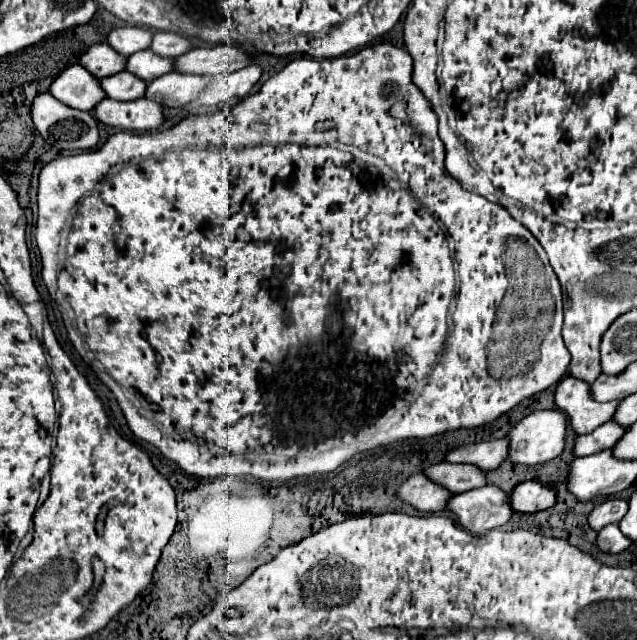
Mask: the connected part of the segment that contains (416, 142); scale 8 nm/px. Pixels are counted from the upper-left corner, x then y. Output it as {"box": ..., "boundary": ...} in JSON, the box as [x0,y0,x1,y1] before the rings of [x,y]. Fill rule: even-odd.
{"box":[36,43,570,481],"boundary":[[[376,43],[376,45],[370,45],[370,47],[366,47],[366,49],[362,49],[362,51],[358,51],[358,53],[354,53],[354,55],[342,55],[342,57],[334,57],[334,59],[308,59],[308,57],[302,57],[302,59],[294,59],[294,61],[292,61],[292,63],[288,63],[288,65],[286,65],[286,67],[284,67],[284,69],[282,69],[282,71],[278,71],[278,73],[276,73],[276,75],[272,75],[272,77],[270,77],[270,79],[268,79],[268,81],[264,81],[264,85],[262,85],[262,87],[260,87],[260,91],[258,91],[258,93],[254,93],[254,95],[248,95],[248,97],[246,97],[246,99],[244,99],[244,101],[240,101],[240,103],[238,103],[238,105],[236,105],[236,107],[232,107],[232,109],[224,109],[224,111],[214,111],[214,113],[206,113],[206,115],[190,115],[190,117],[186,117],[186,119],[182,119],[182,121],[180,121],[180,123],[176,123],[176,125],[174,125],[174,127],[172,127],[172,129],[168,129],[168,131],[160,131],[160,133],[144,133],[144,135],[142,135],[142,133],[126,133],[126,131],[120,131],[120,133],[114,133],[114,135],[110,135],[110,137],[108,137],[108,141],[106,141],[106,143],[104,143],[104,145],[102,145],[102,147],[100,147],[100,149],[96,149],[96,151],[86,151],[86,153],[78,153],[78,155],[70,155],[70,157],[58,157],[58,159],[54,159],[54,161],[50,161],[50,163],[46,163],[46,165],[44,165],[44,167],[42,167],[42,171],[40,171],[40,179],[38,179],[38,183],[40,183],[40,185],[38,185],[38,218],[37,218],[37,222],[36,222],[36,243],[37,243],[37,245],[38,245],[38,249],[40,249],[40,257],[42,257],[42,279],[44,279],[44,283],[46,283],[46,287],[47,287],[47,289],[48,289],[48,292],[49,292],[49,294],[50,294],[50,295],[52,295],[52,299],[54,299],[54,301],[55,301],[55,302],[56,302],[56,303],[57,303],[57,304],[58,304],[58,307],[60,307],[60,313],[62,313],[62,315],[66,315],[66,317],[69,317],[69,318],[70,318],[70,319],[66,319],[66,329],[68,329],[68,335],[70,335],[70,339],[72,339],[72,343],[74,343],[74,347],[76,347],[76,349],[78,349],[78,353],[82,353],[82,357],[86,357],[86,363],[87,363],[87,364],[88,364],[88,365],[89,365],[89,366],[90,366],[90,367],[91,367],[91,368],[92,368],[92,369],[94,369],[94,371],[96,371],[96,375],[98,375],[98,377],[100,377],[100,381],[102,381],[102,383],[104,383],[104,385],[108,385],[108,389],[110,389],[110,391],[112,391],[112,393],[114,393],[114,397],[116,397],[116,401],[118,401],[118,405],[120,405],[120,409],[122,409],[122,413],[124,413],[124,417],[126,417],[126,423],[128,423],[128,427],[130,427],[130,431],[132,431],[132,433],[134,433],[134,435],[136,435],[136,437],[138,437],[138,439],[144,439],[144,441],[148,441],[148,443],[152,443],[152,445],[154,445],[154,447],[156,447],[156,449],[158,449],[158,451],[160,451],[160,453],[162,453],[162,455],[164,455],[164,457],[166,457],[166,459],[170,459],[170,461],[174,461],[174,463],[176,463],[176,465],[178,465],[178,467],[180,467],[180,469],[184,469],[184,471],[186,471],[186,473],[188,473],[188,475],[194,475],[194,477],[202,477],[202,479],[214,479],[214,477],[220,477],[220,475],[252,475],[252,477],[256,477],[256,479],[266,479],[266,481],[288,481],[288,479],[294,479],[294,477],[310,477],[310,475],[320,475],[320,473],[332,473],[332,471],[336,471],[336,469],[338,469],[338,467],[340,467],[340,465],[344,465],[344,463],[346,463],[346,461],[348,461],[348,460],[349,460],[349,459],[351,459],[351,458],[352,458],[352,457],[353,457],[353,456],[354,456],[354,455],[355,455],[355,454],[359,454],[359,453],[362,453],[362,452],[366,452],[366,451],[370,451],[370,449],[376,449],[376,448],[378,448],[378,447],[383,447],[383,446],[386,446],[386,445],[389,445],[389,444],[392,444],[392,443],[395,443],[395,442],[398,442],[398,441],[402,441],[402,439],[426,439],[426,437],[434,437],[434,435],[438,435],[438,433],[446,433],[446,431],[454,431],[454,429],[462,429],[462,427],[468,427],[468,429],[470,429],[470,427],[480,427],[480,425],[486,425],[486,423],[492,423],[492,421],[494,421],[494,419],[498,419],[498,417],[500,417],[500,415],[504,415],[504,413],[508,413],[508,411],[510,411],[510,409],[512,409],[512,407],[516,407],[516,405],[518,405],[518,403],[520,403],[520,401],[524,401],[524,399],[528,399],[528,397],[532,397],[532,395],[536,395],[536,393],[540,393],[540,391],[546,391],[546,389],[548,389],[548,387],[552,387],[552,385],[556,385],[556,383],[558,383],[558,381],[560,381],[560,379],[562,379],[562,375],[564,375],[564,373],[566,373],[566,369],[568,369],[568,363],[570,363],[570,353],[568,353],[568,349],[566,349],[566,347],[564,347],[564,341],[562,341],[562,335],[560,335],[560,329],[562,329],[562,293],[560,293],[560,283],[558,283],[558,279],[556,279],[556,275],[554,275],[554,271],[552,271],[552,267],[550,267],[550,265],[548,265],[548,259],[546,259],[546,253],[544,253],[544,249],[542,249],[542,247],[540,247],[540,243],[538,243],[538,241],[536,241],[536,239],[534,239],[534,235],[532,235],[532,233],[530,233],[530,231],[528,231],[528,229],[526,229],[526,227],[524,227],[524,225],[520,225],[520,223],[518,223],[518,221],[516,221],[516,219],[512,219],[512,215],[510,215],[510,213],[508,213],[508,211],[506,211],[506,209],[504,209],[504,207],[500,207],[500,205],[496,205],[496,203],[490,203],[490,201],[488,201],[488,199],[484,199],[484,197],[480,197],[480,195],[476,195],[476,193],[468,193],[468,191],[464,191],[464,189],[462,189],[462,187],[460,187],[460,185],[458,185],[458,181],[456,181],[456,179],[452,179],[452,177],[450,177],[450,175],[448,175],[448,171],[446,171],[446,167],[444,167],[444,143],[442,143],[442,141],[440,141],[440,137],[438,137],[438,117],[436,117],[436,115],[434,115],[434,111],[432,111],[432,107],[430,107],[430,103],[428,103],[428,101],[426,101],[426,99],[424,99],[424,95],[422,95],[422,93],[420,93],[420,91],[418,91],[418,89],[416,89],[416,85],[414,85],[414,83],[412,83],[412,57],[410,57],[410,53],[408,53],[408,51],[406,51],[406,49],[400,49],[400,47],[394,47],[394,45],[390,45],[390,43]],[[398,97],[404,97],[404,109],[402,109],[402,107],[398,107],[398,105],[392,105],[392,103],[396,103],[396,99],[398,99]],[[334,139],[338,139],[338,141],[340,141],[340,143],[346,143],[346,145],[354,145],[354,147],[358,147],[358,149],[362,149],[362,151],[366,151],[366,153],[370,153],[370,155],[376,155],[376,157],[380,157],[380,159],[384,159],[384,163],[386,163],[386,165],[388,165],[388,167],[390,167],[390,169],[392,169],[392,177],[388,177],[388,175],[386,175],[386,179],[384,179],[384,177],[382,177],[382,175],[380,175],[380,171],[378,171],[378,173],[372,173],[372,169],[362,169],[362,163],[364,163],[364,161],[360,161],[360,159],[356,159],[356,157],[354,157],[354,155],[350,155],[350,153],[348,153],[348,151],[340,151],[340,149],[336,149],[336,147],[330,147],[330,145],[326,145],[326,143],[332,143],[332,141],[334,141]],[[72,205],[76,205],[76,213],[74,213],[74,217],[72,217],[72,225],[70,225],[70,233],[68,233],[68,240],[61,240],[61,231],[62,231],[62,227],[64,227],[64,223],[66,223],[66,219],[68,219],[68,213],[70,213],[70,211],[72,211]],[[442,225],[444,225],[444,227],[446,227],[446,229],[448,229],[448,233],[450,233],[450,237],[452,237],[452,239],[454,239],[454,241],[456,241],[456,261],[458,261],[458,266],[457,266],[457,278],[458,278],[458,288],[457,288],[457,283],[456,283],[456,273],[455,273],[455,271],[456,271],[456,267],[455,267],[455,261],[454,261],[454,259],[452,259],[452,251],[450,251],[450,247],[448,247],[448,239],[446,239],[446,231],[444,231],[444,229],[442,229]],[[508,239],[516,239],[516,243],[512,243],[512,245],[510,245],[510,243],[508,243]],[[512,309],[524,309],[524,311],[526,311],[526,313],[518,313],[518,315],[514,315],[514,317],[512,317]]]}

